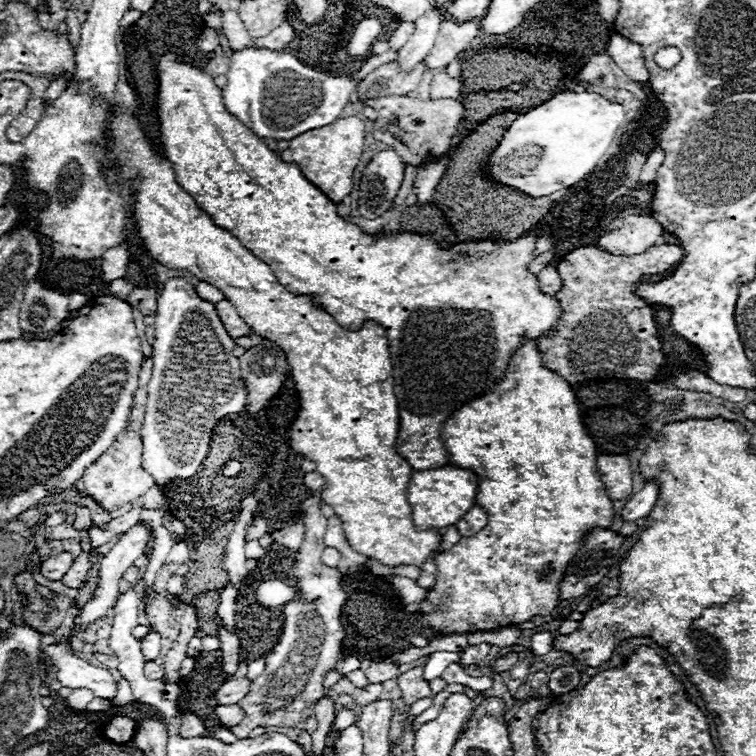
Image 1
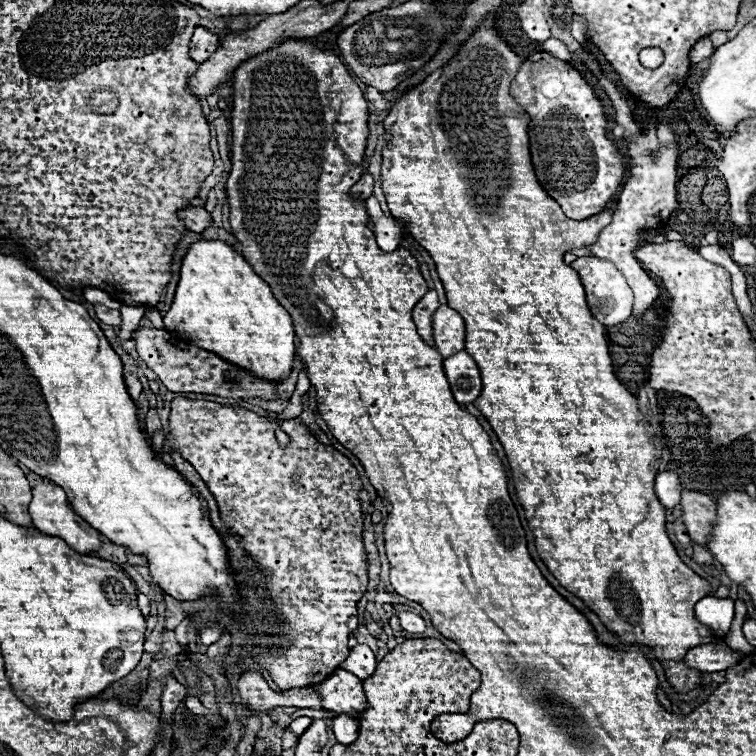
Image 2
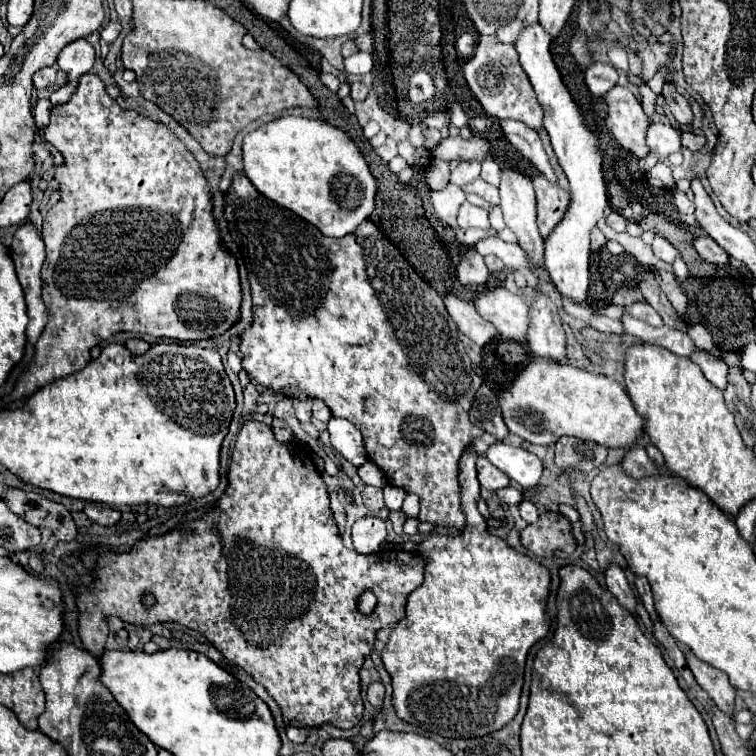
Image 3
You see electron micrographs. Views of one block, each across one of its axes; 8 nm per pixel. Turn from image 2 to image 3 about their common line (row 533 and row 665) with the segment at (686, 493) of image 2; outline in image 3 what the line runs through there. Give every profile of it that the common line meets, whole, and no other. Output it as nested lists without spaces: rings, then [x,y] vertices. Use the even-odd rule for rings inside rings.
[[[692,652],[686,654],[686,662],[688,662],[688,668],[692,670],[696,682],[710,694],[710,698],[718,704],[718,708],[726,714],[732,714],[736,690],[734,690],[734,686],[730,686],[728,676],[722,670],[712,668],[710,664],[698,660]]]

